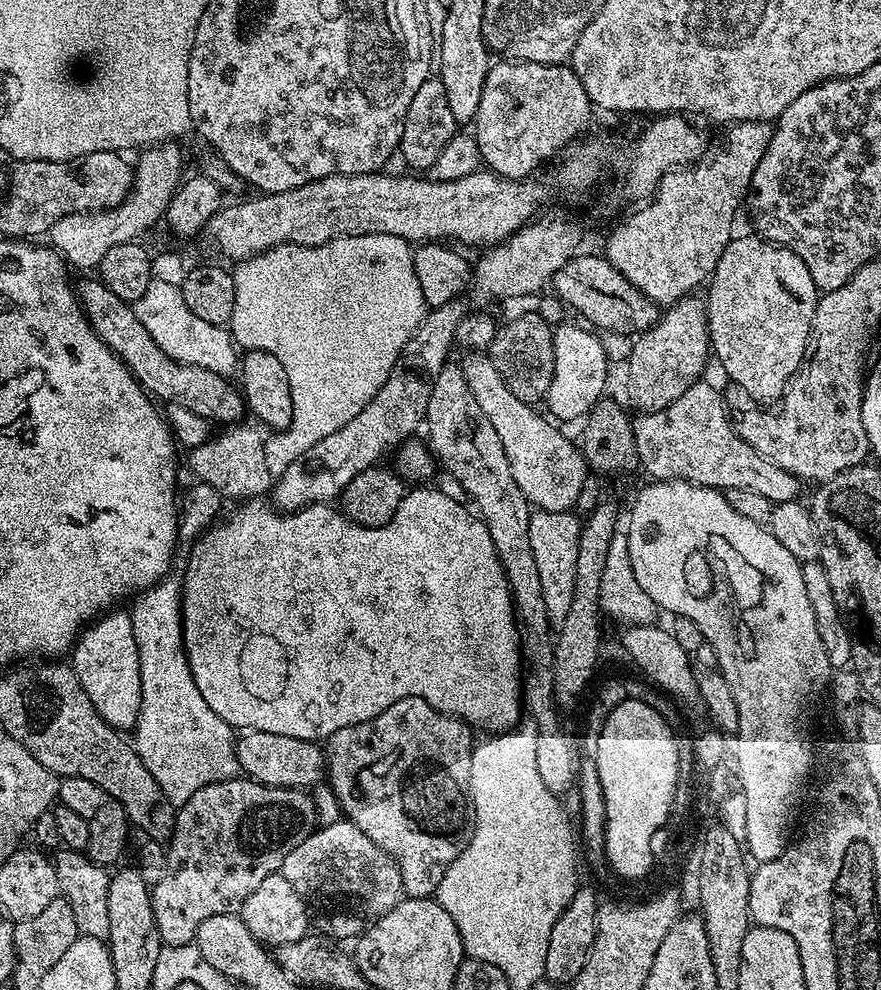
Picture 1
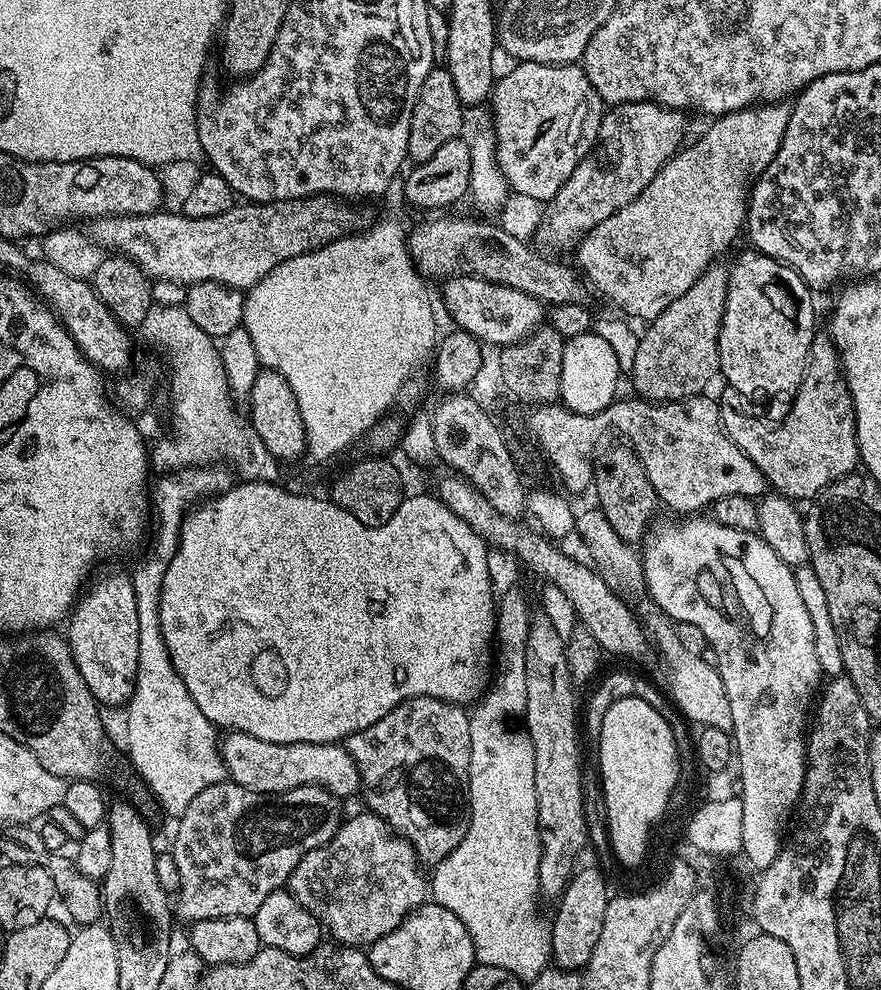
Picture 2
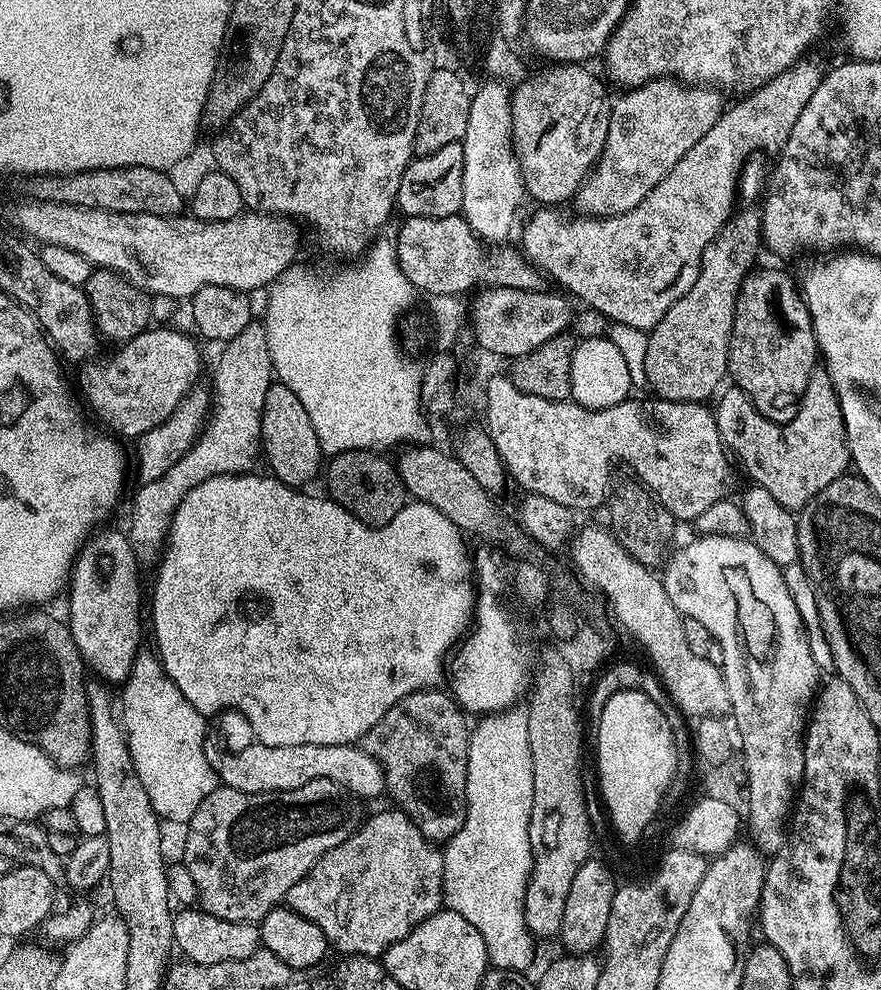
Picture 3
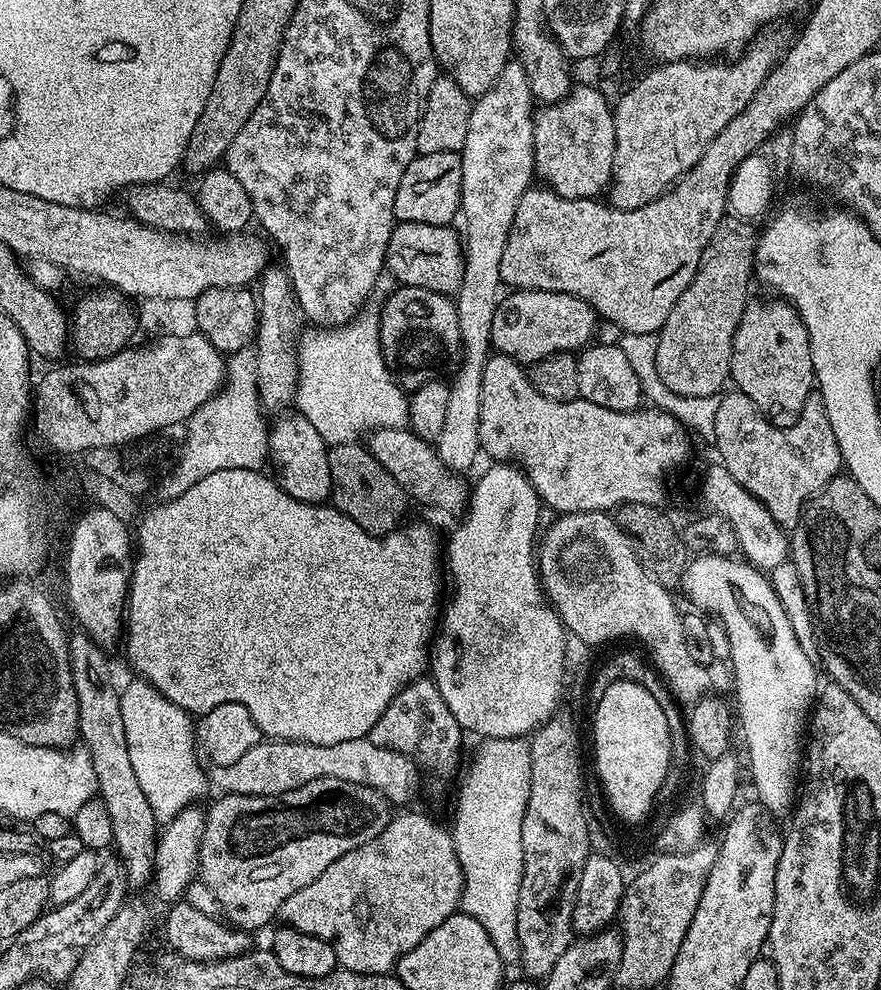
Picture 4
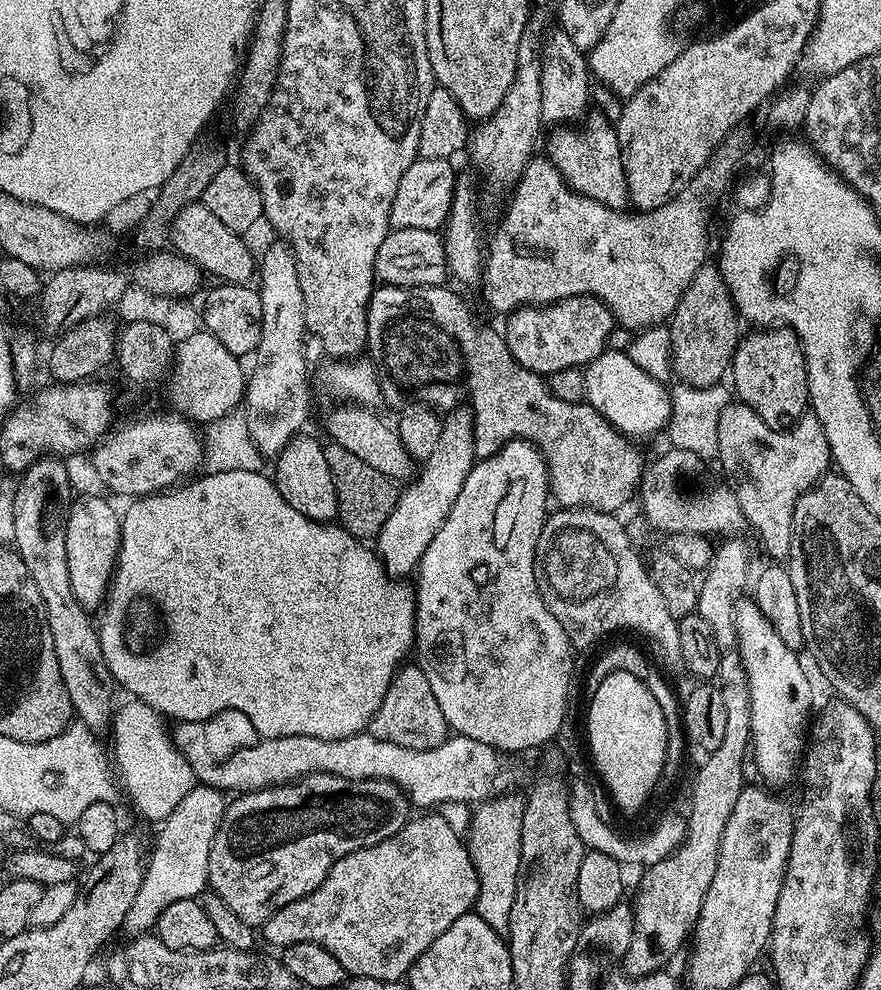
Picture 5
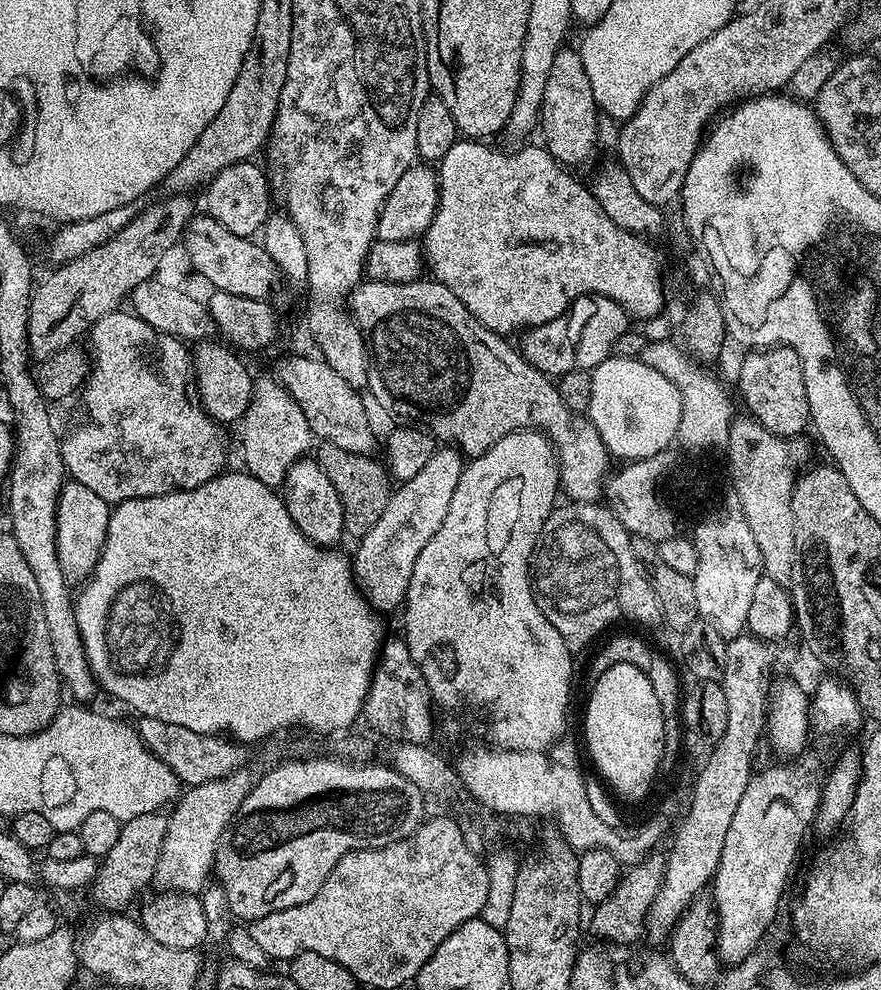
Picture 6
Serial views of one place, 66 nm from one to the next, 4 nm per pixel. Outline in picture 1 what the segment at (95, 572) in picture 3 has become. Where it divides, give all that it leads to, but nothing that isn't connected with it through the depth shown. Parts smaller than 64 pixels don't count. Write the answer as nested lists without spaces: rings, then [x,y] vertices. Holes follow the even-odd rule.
[[[109,610],[91,621],[76,637],[71,649],[70,666],[76,672],[82,690],[94,702],[94,710],[112,728],[117,730],[135,729],[142,706],[142,678],[138,642],[134,638],[134,626],[127,611]]]

